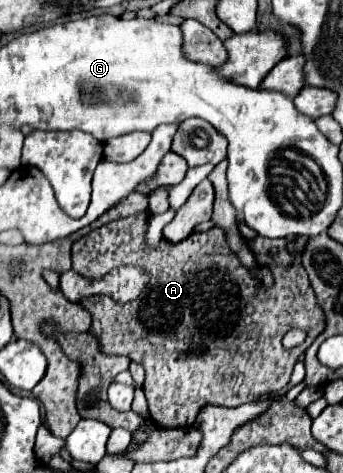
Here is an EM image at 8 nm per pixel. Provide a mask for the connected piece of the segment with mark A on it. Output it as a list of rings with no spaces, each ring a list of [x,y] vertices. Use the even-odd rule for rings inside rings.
[[[139,213],[133,217],[117,219],[81,237],[73,245],[73,269],[89,281],[103,277],[119,265],[137,265],[149,273],[149,283],[131,303],[119,305],[111,301],[111,297],[91,295],[83,297],[79,305],[91,313],[93,323],[89,333],[97,335],[99,347],[105,355],[125,355],[145,367],[143,391],[149,403],[151,419],[159,427],[189,427],[193,425],[199,409],[205,405],[235,407],[283,389],[289,383],[293,365],[297,363],[299,355],[303,355],[313,339],[325,329],[323,311],[315,301],[307,273],[301,261],[291,259],[287,253],[287,241],[265,239],[265,255],[269,255],[271,247],[277,249],[277,255],[273,257],[275,287],[263,289],[261,283],[255,281],[251,273],[241,265],[241,261],[229,251],[225,233],[219,227],[213,227],[205,233],[193,233],[193,237],[187,237],[181,243],[167,243],[163,239],[157,249],[149,249],[145,245],[147,219],[149,215]],[[293,327],[307,331],[307,339],[301,347],[285,349],[281,345],[281,339]]]

